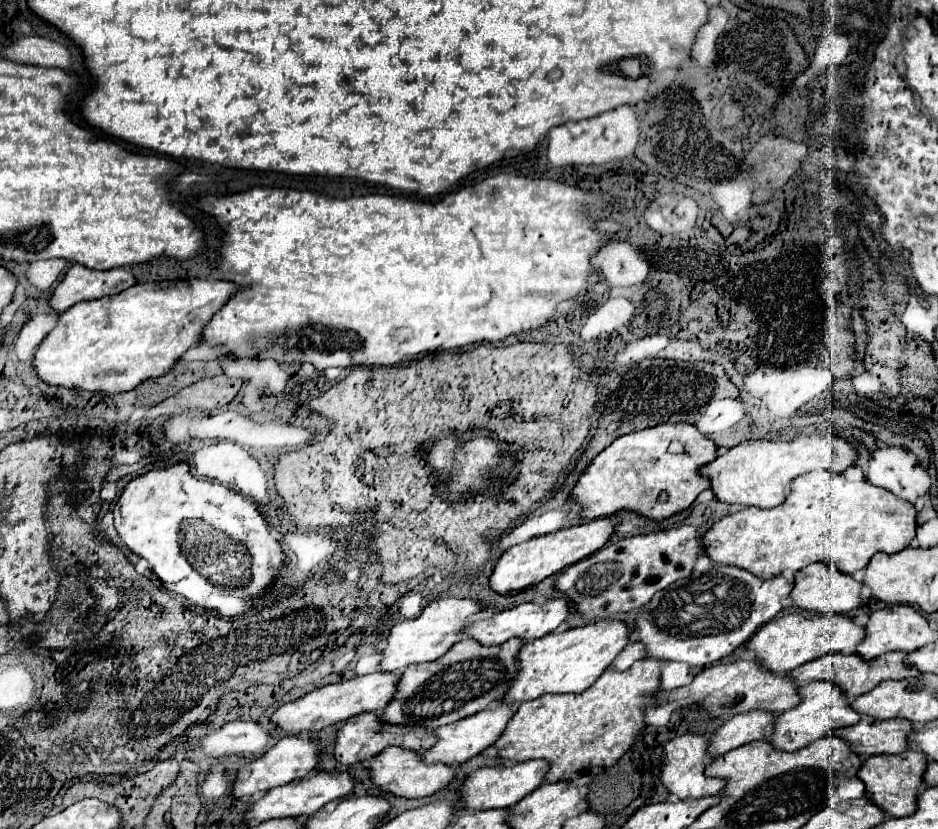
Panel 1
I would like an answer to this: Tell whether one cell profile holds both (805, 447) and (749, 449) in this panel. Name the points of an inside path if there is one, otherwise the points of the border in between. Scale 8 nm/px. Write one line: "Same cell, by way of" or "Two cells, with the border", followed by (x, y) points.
Same cell, by way of (778, 452)

